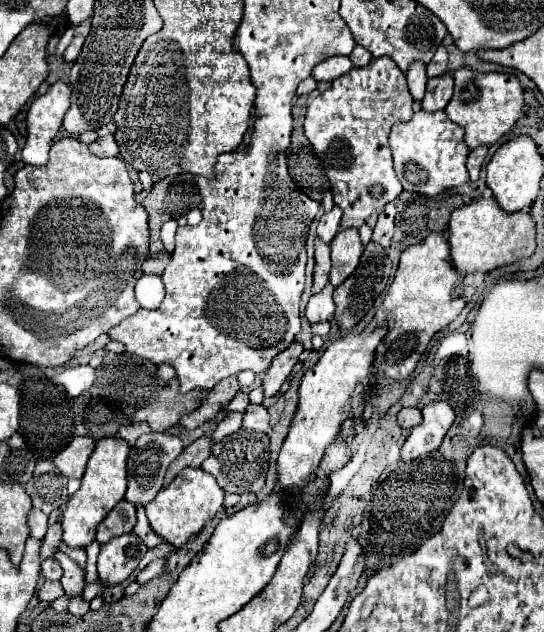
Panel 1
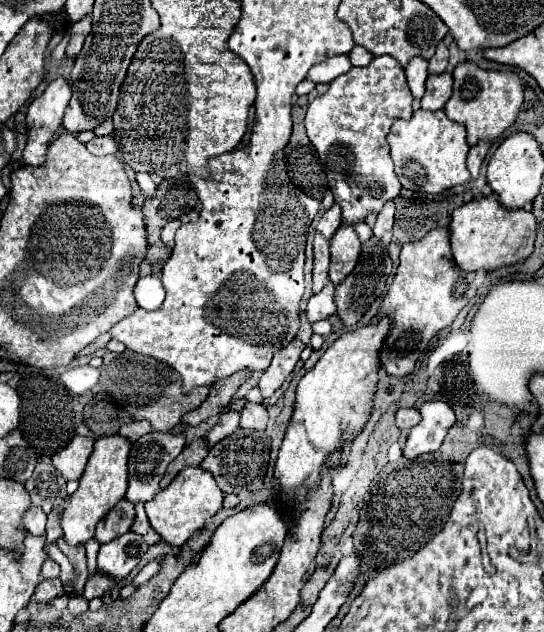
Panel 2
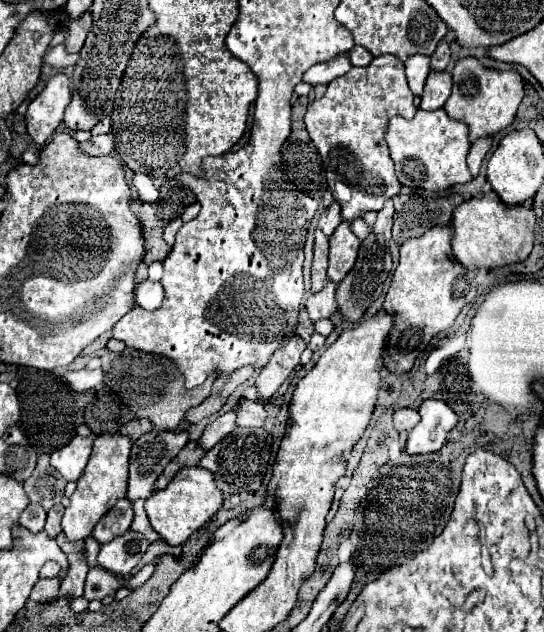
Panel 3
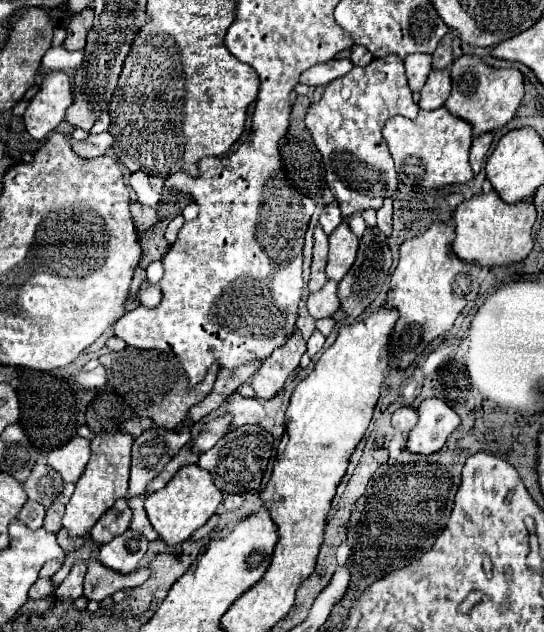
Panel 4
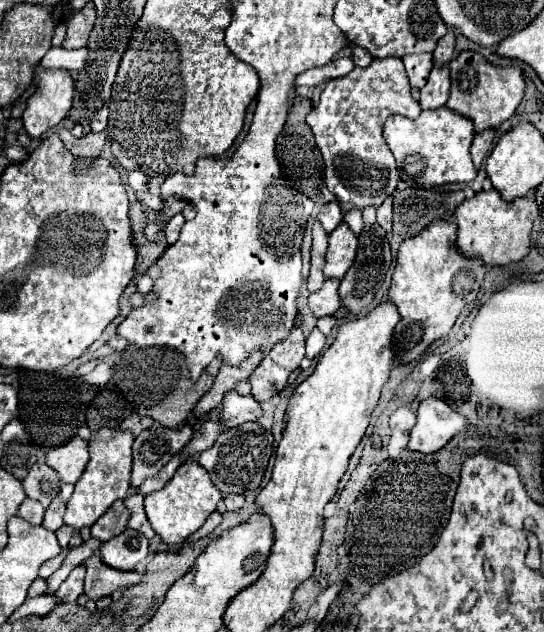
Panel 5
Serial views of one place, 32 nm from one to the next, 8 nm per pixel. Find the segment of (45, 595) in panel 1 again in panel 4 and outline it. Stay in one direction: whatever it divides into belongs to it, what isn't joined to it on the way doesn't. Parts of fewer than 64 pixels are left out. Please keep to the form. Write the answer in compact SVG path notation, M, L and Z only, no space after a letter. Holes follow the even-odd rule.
M38 578L38 580L36 580L36 584L30 588L30 600L50 598L50 596L54 596L54 584L52 584L52 580Z

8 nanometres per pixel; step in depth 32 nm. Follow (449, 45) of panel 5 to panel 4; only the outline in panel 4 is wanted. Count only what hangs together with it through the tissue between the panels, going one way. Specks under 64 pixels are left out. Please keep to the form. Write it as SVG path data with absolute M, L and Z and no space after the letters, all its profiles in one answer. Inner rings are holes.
M444 36L444 40L440 40L436 52L432 54L432 68L436 70L444 70L452 64L452 36Z

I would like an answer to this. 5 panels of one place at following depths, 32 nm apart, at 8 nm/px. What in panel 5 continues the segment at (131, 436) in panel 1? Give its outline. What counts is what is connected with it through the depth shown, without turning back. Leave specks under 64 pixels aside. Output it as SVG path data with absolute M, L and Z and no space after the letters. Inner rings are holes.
M136 412L130 416L130 418L126 418L122 424L120 424L120 428L122 430L130 430L134 436L138 436L140 432L144 432L146 428L150 428L152 426L152 418L148 418L148 416L138 416Z

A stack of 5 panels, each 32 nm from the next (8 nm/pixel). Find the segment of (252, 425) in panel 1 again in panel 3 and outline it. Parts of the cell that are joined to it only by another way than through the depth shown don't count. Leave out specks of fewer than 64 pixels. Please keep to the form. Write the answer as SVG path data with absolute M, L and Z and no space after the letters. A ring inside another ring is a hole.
M240 398L234 404L234 412L238 416L238 426L248 426L248 428L262 428L268 416L262 402L252 402L246 398Z

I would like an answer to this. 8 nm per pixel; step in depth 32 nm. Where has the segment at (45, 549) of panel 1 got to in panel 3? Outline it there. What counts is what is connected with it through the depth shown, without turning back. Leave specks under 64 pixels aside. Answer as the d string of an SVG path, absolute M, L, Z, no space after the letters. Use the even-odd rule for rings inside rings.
M58 504L56 508L52 508L50 512L48 512L48 518L46 518L46 532L48 532L48 536L50 538L56 538L60 532L62 532L62 528L60 528L60 520L62 520L62 512L64 512L64 506L62 504Z

